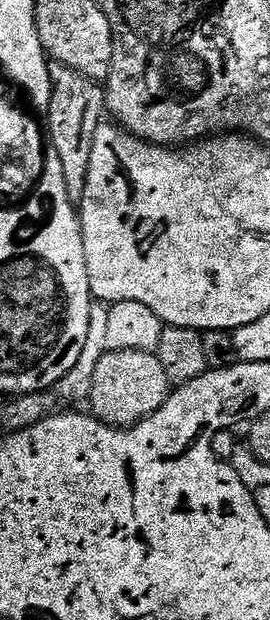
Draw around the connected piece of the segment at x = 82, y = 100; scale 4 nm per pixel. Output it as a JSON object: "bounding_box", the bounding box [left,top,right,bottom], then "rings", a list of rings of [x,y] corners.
{"bounding_box":[50,63,106,202],"rings":[[[53,63],[50,67],[52,79],[52,97],[50,98],[50,138],[54,138],[54,150],[58,150],[58,158],[62,158],[62,178],[66,178],[66,186],[70,198],[79,202],[86,190],[86,174],[90,174],[90,150],[94,150],[94,134],[102,122],[100,115],[106,112],[106,92],[97,81],[78,74],[78,70],[70,70],[70,66]]]}

